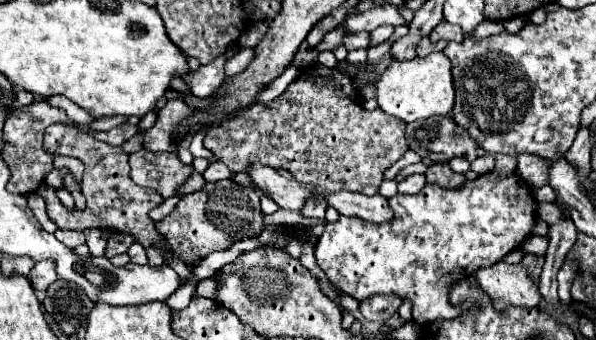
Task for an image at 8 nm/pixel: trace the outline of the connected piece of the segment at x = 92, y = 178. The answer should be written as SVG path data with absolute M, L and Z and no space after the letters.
M52 124L46 128L44 134L44 148L50 150L50 154L64 154L80 158L86 164L84 178L82 178L82 194L86 198L84 210L68 210L54 194L54 188L40 184L36 194L40 194L46 200L46 210L50 220L60 230L80 230L86 228L98 228L98 230L114 230L118 234L130 234L134 242L142 244L144 248L158 248L164 258L174 258L176 254L170 250L170 244L158 230L154 228L152 218L148 216L150 210L160 206L164 198L150 188L138 186L130 178L130 166L128 166L128 154L120 146L110 146L106 142L96 140L94 136L78 130L74 124Z

